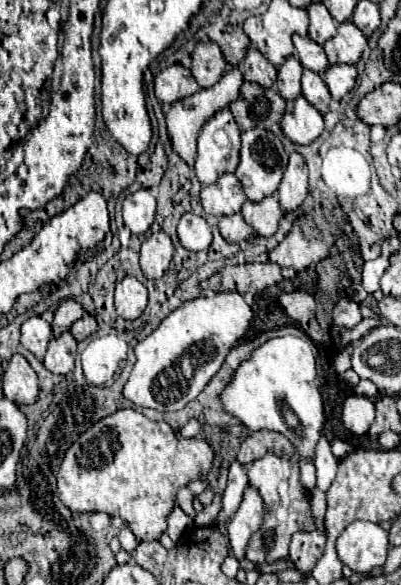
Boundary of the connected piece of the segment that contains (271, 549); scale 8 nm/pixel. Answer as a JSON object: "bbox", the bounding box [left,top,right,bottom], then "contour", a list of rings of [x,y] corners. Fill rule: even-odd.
{"bbox":[247,453,315,563],"contour":[[[267,453],[265,457],[253,461],[247,475],[249,475],[249,485],[259,489],[267,507],[267,515],[261,531],[257,531],[253,535],[253,541],[249,541],[247,559],[251,559],[253,563],[275,563],[289,555],[289,541],[295,531],[315,527],[313,515],[309,515],[311,509],[309,493],[299,481],[299,465],[295,461],[281,459],[273,453]]]}

